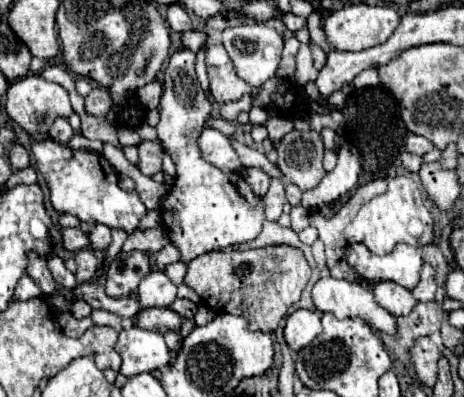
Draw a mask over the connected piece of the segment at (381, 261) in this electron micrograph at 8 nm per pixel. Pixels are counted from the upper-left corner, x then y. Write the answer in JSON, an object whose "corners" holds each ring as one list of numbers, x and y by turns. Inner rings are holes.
{"corners":[[400,243,388,255,374,255,366,245,350,245,344,259,368,281,394,281,406,289,414,289,420,281,422,255,416,247]]}

